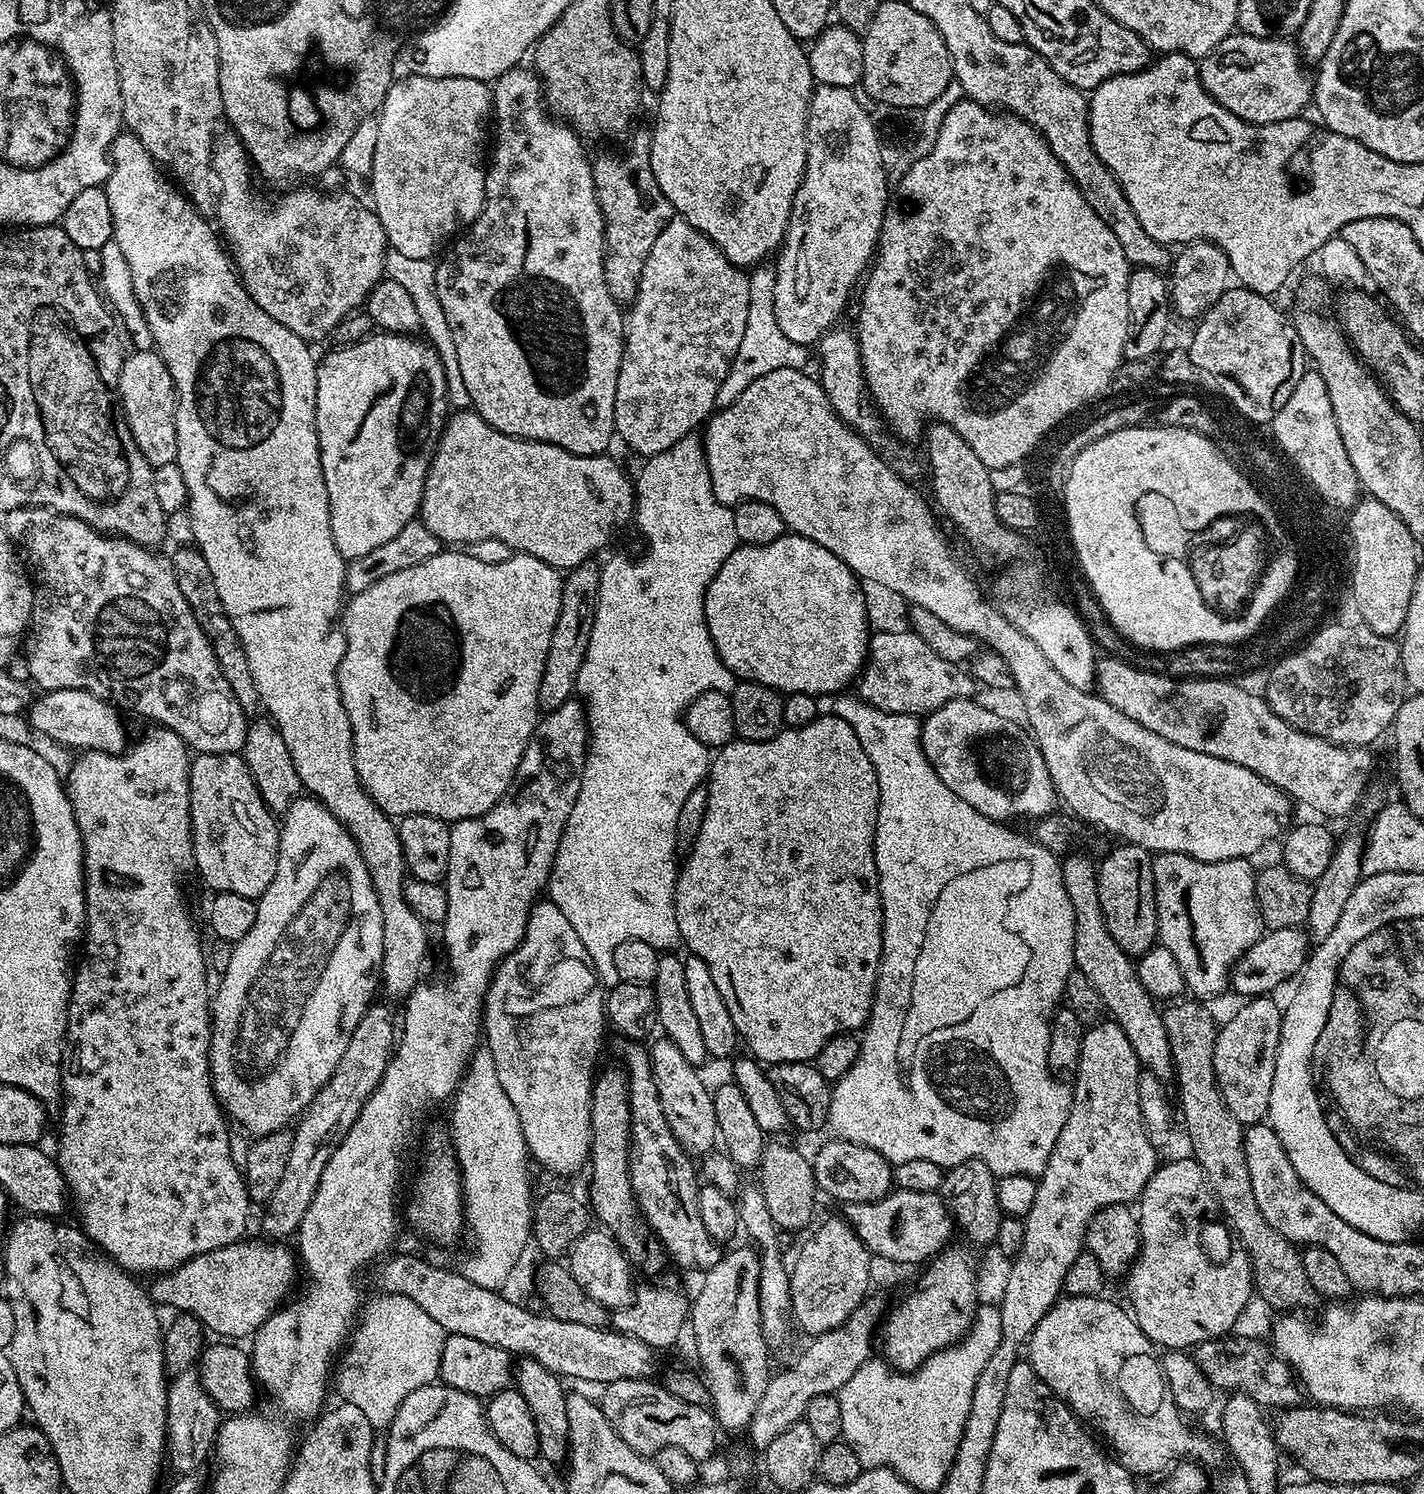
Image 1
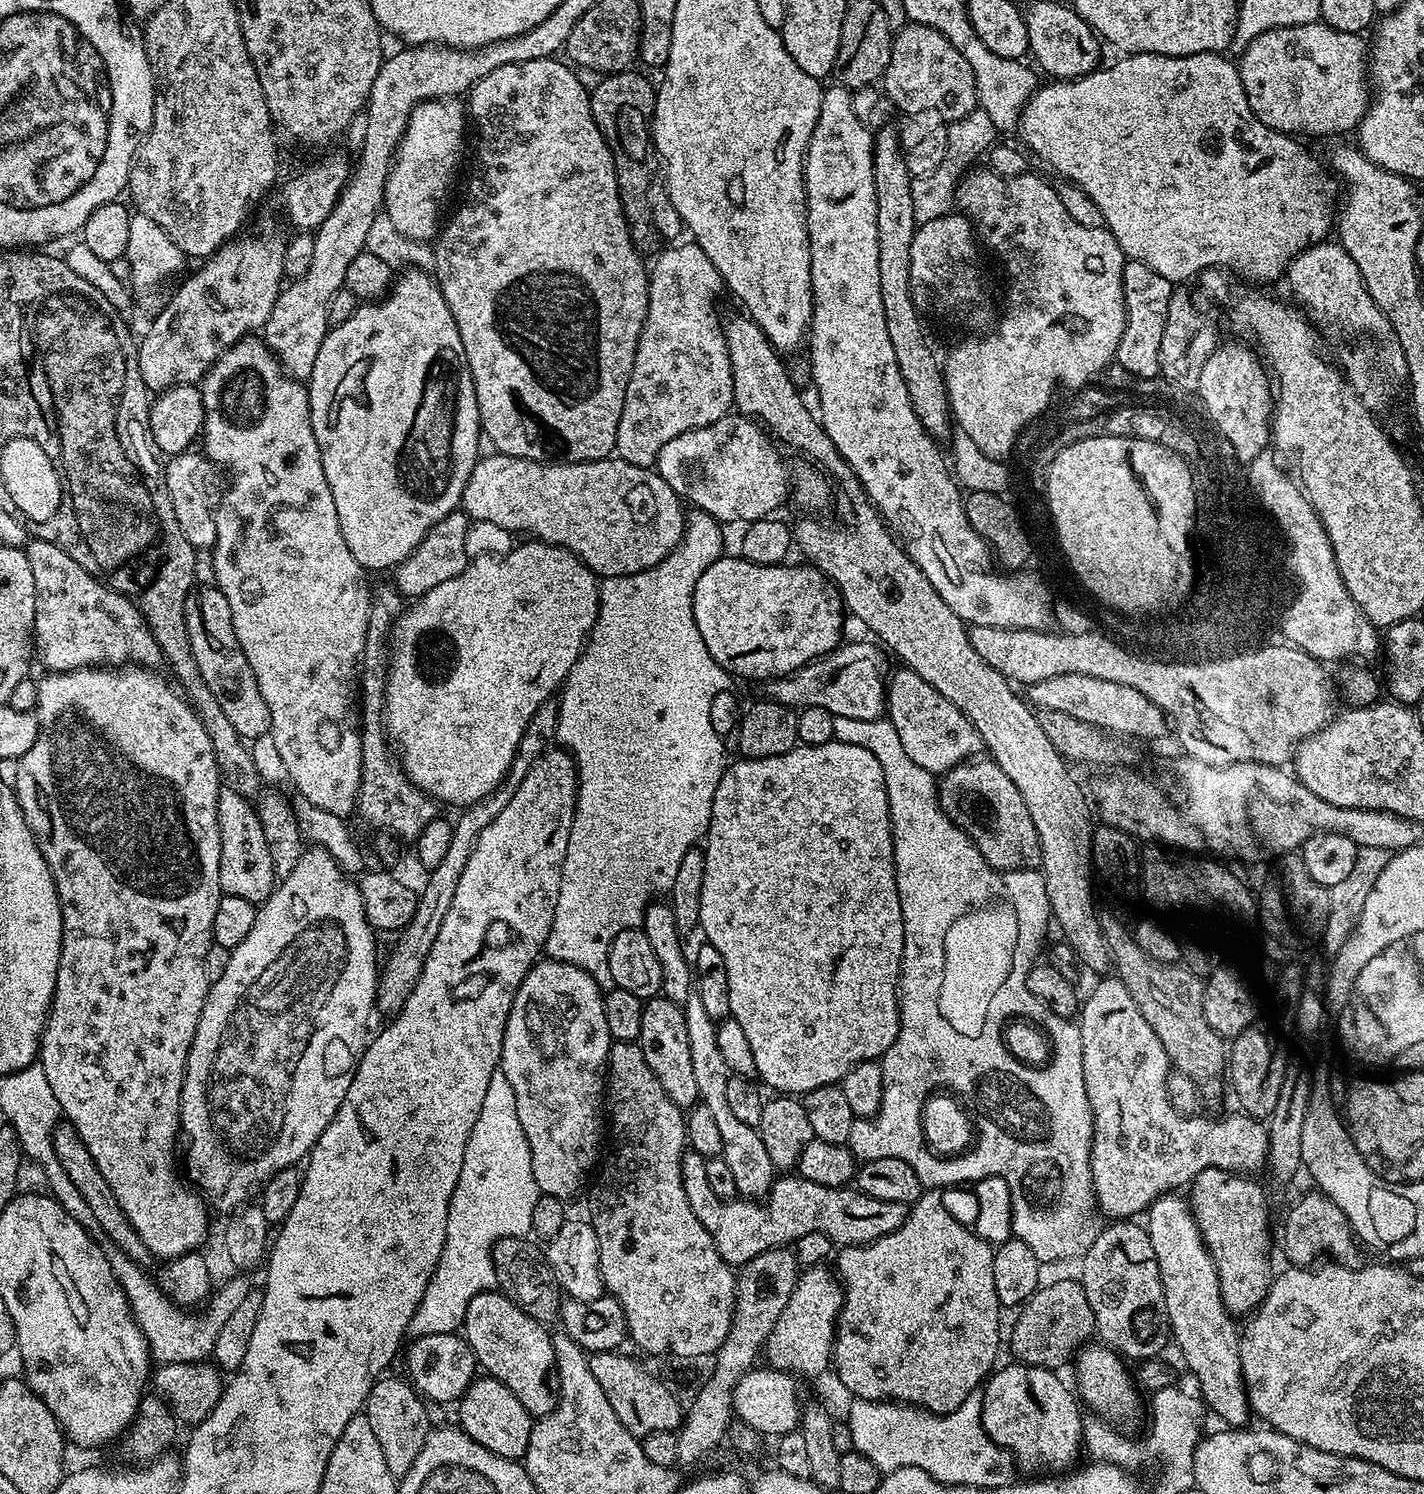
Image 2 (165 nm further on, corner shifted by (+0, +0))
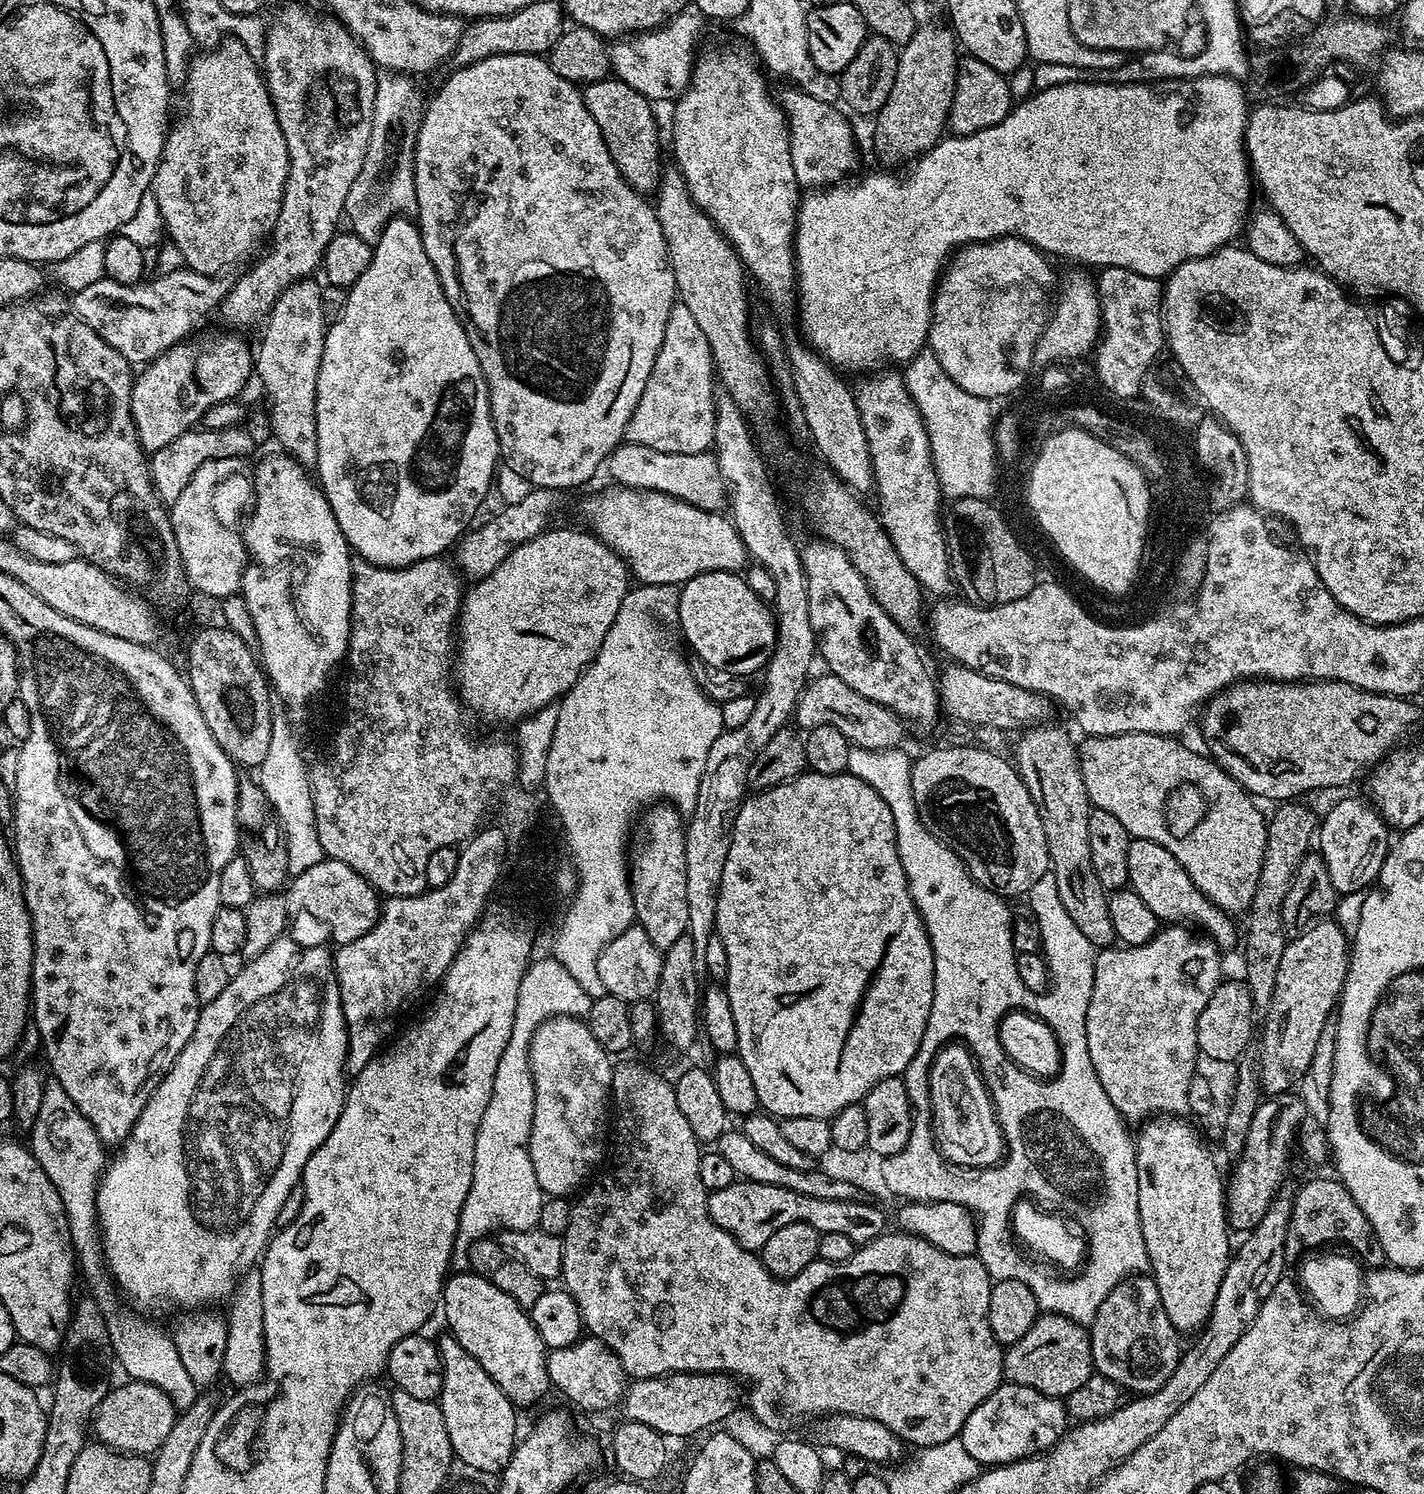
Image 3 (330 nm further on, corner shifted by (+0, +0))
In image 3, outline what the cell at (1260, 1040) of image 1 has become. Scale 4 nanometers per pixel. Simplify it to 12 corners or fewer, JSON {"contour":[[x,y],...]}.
{"contour":[[1332,918],[1285,943],[1260,1086],[1292,1092],[1348,978]]}

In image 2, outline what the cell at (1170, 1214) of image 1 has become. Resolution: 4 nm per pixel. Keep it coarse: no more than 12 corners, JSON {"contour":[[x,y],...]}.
{"contour":[[1217,1168],[1190,1207],[1226,1310],[1255,1313],[1274,1279],[1268,1200]]}

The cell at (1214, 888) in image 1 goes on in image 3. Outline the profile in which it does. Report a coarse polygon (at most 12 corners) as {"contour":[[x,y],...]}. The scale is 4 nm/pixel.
{"contour":[[1133,839],[1132,891],[1157,921],[1187,922],[1227,950],[1235,919],[1194,884],[1178,858]]}

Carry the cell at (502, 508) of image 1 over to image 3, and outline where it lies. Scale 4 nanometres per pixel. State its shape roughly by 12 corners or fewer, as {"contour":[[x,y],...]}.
{"contour":[[604,488],[587,527],[640,584],[743,573],[727,515]]}

